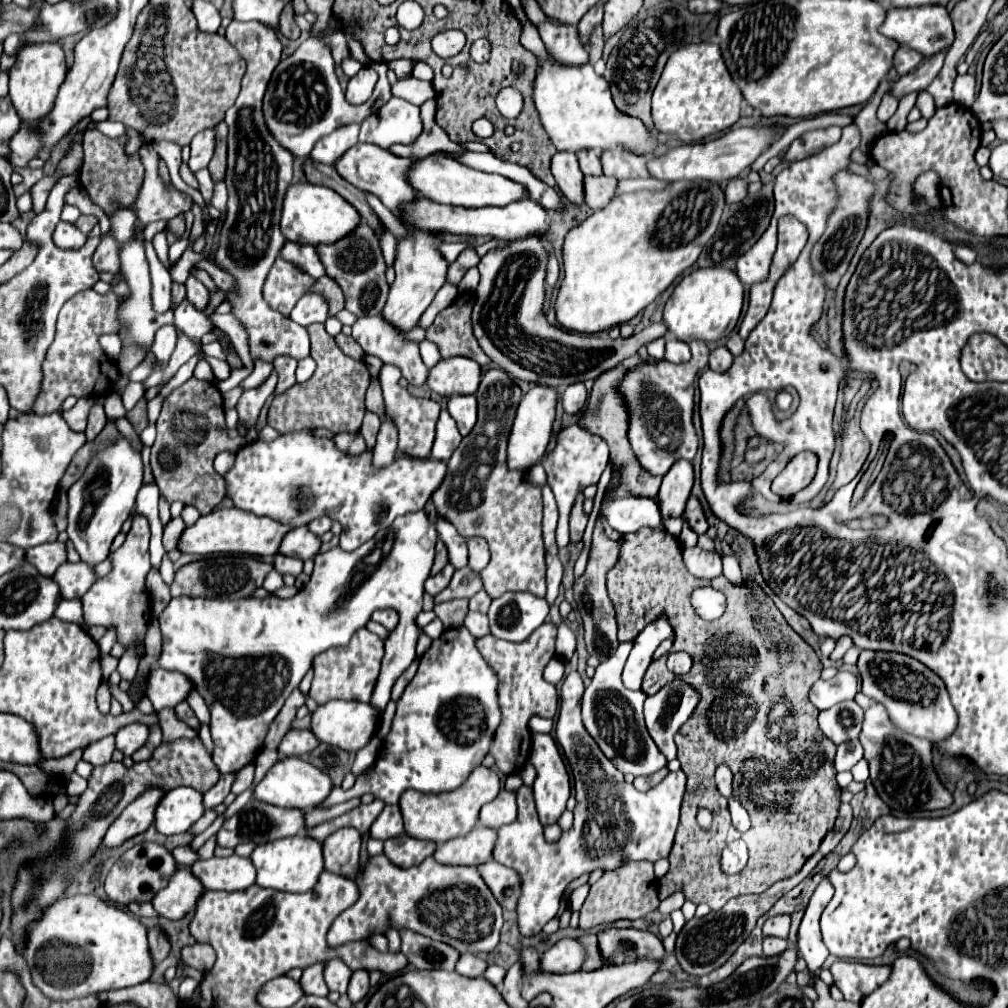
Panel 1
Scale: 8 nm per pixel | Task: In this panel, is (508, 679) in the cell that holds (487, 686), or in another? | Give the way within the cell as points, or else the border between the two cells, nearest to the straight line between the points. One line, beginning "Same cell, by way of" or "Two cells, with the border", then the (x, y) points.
Two cells, with the border (476, 649), (479, 650), (479, 654), (483, 656), (484, 661), (494, 670), (496, 679), (498, 679), (498, 701), (501, 713), (501, 723), (499, 724)

